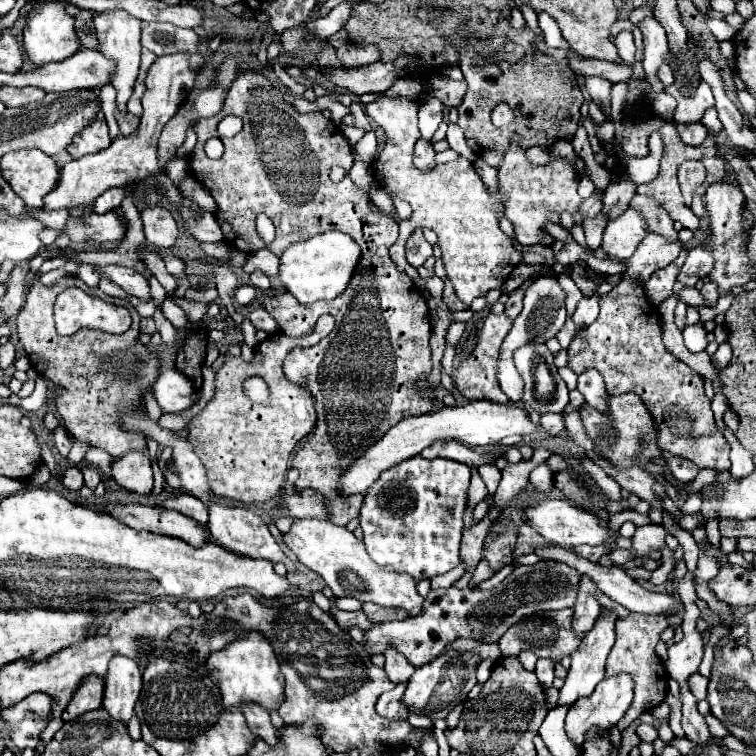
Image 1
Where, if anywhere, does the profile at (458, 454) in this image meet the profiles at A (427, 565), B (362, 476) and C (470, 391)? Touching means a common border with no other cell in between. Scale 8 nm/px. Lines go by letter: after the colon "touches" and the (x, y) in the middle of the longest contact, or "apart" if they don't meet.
A: touches (446, 458)
B: touches (445, 440)
C: apart

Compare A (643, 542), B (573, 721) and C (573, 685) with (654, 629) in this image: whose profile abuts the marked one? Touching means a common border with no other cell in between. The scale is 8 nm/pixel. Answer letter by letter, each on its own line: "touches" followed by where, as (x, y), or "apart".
A: apart
B: touches (632, 692)
C: touches (611, 647)

